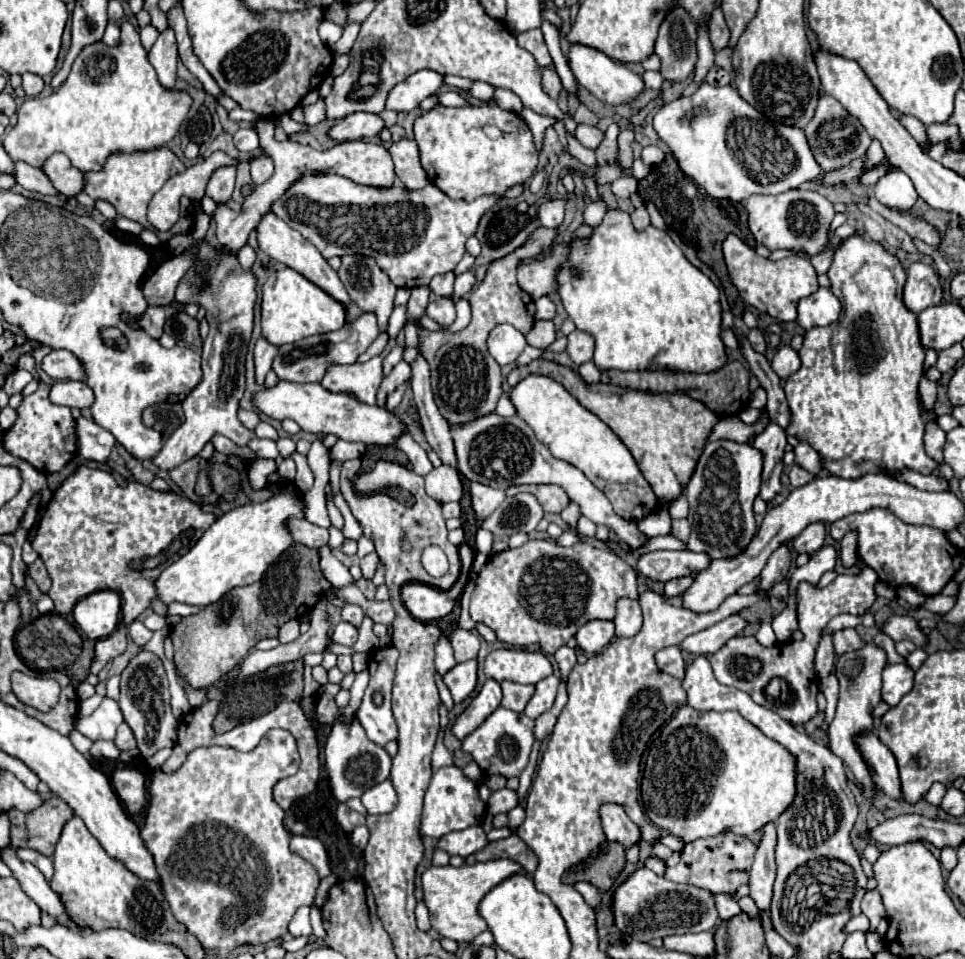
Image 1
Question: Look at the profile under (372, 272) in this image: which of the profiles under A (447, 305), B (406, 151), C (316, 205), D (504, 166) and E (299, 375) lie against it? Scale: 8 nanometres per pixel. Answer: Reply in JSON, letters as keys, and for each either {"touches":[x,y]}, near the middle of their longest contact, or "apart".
{"A":"apart","B":"apart","C":{"touches":[376,265]},"D":"apart","E":{"touches":[375,318]}}

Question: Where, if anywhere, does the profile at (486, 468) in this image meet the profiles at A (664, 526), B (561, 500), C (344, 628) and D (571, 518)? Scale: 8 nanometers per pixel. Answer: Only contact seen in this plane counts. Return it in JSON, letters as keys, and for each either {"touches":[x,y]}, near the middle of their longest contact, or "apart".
{"A":{"touches":[642,531]},"B":{"touches":[544,483]},"C":"apart","D":{"touches":[578,505]}}

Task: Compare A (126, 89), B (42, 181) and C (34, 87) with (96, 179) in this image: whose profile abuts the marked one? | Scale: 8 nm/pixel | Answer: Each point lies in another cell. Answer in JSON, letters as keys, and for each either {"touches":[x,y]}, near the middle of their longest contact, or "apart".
{"A":{"touches":[124,153]},"B":"apart","C":"apart"}

